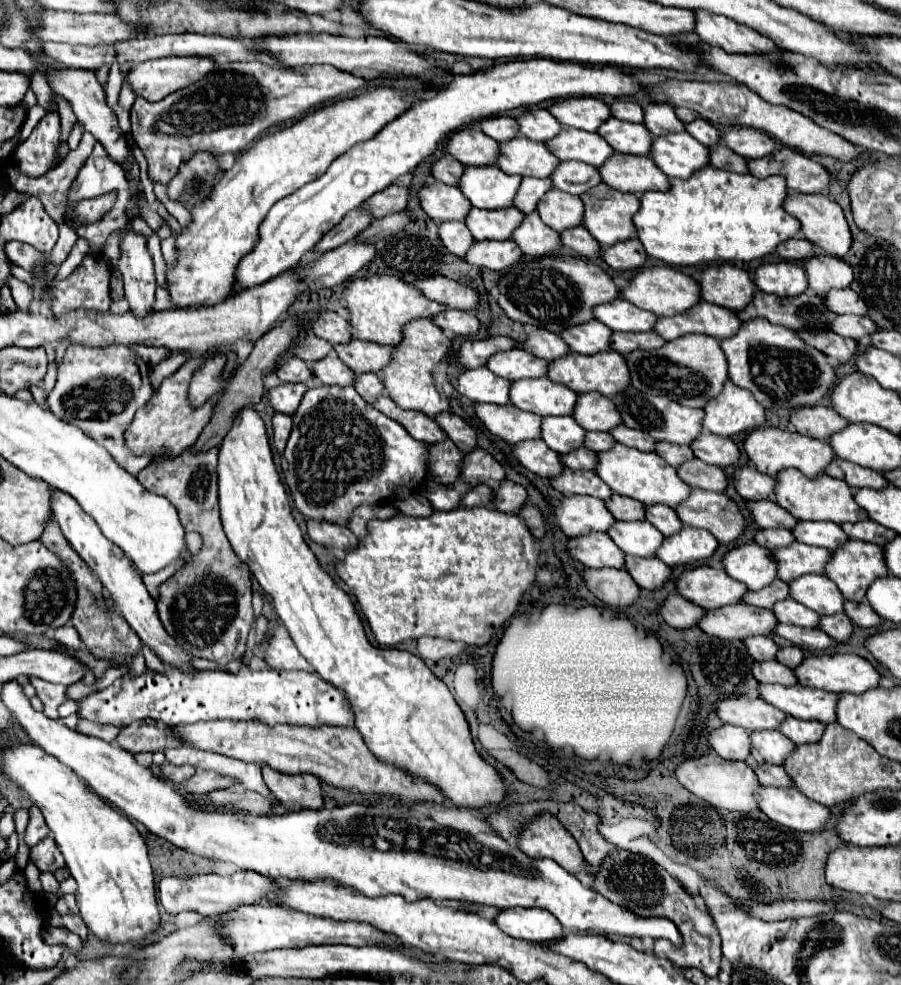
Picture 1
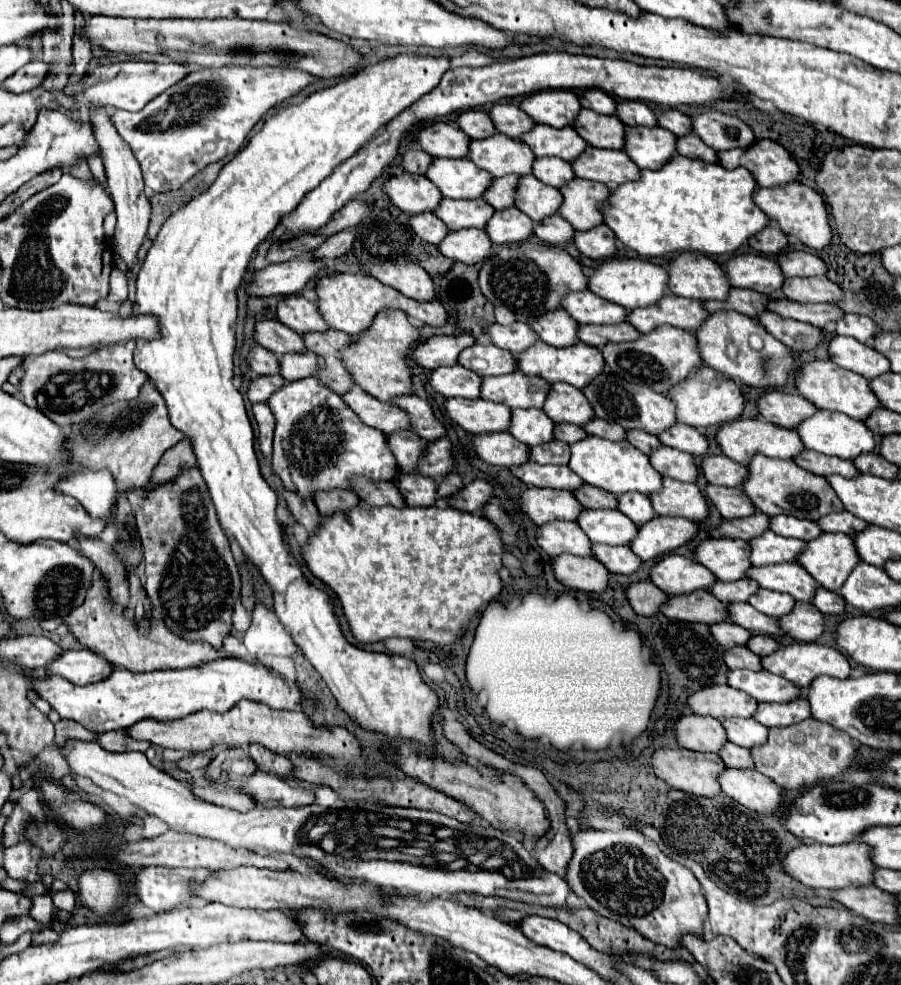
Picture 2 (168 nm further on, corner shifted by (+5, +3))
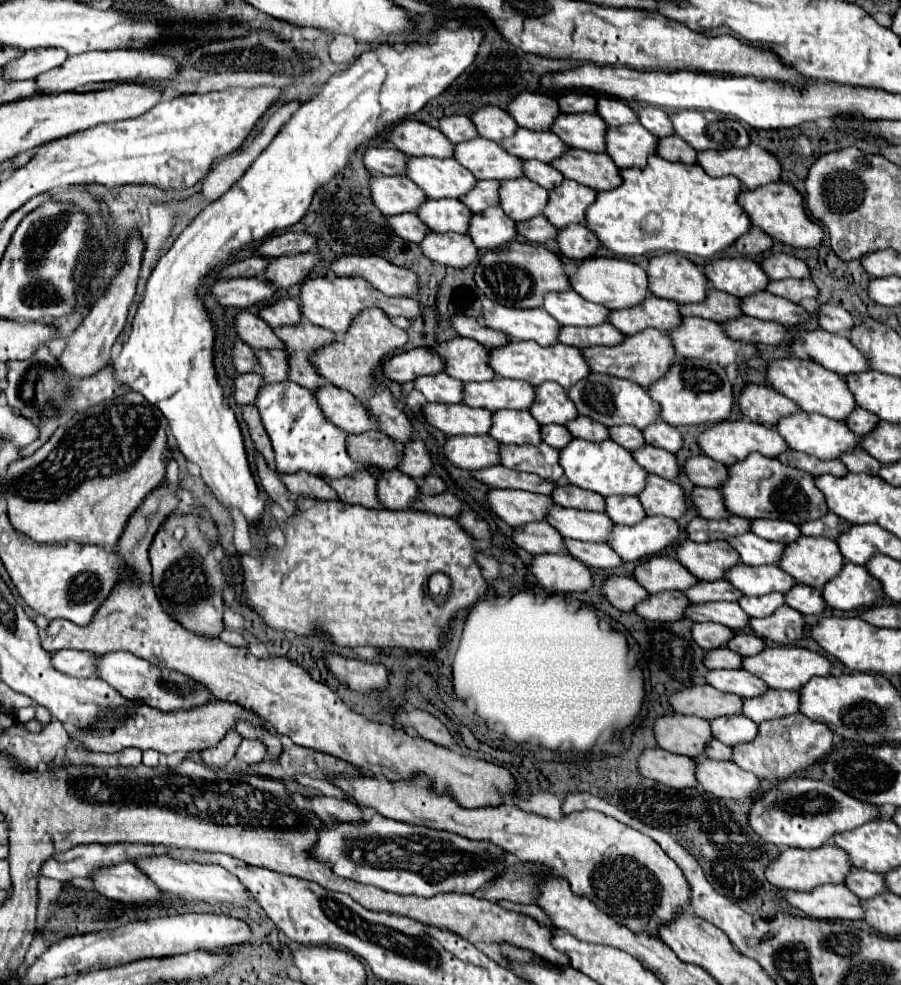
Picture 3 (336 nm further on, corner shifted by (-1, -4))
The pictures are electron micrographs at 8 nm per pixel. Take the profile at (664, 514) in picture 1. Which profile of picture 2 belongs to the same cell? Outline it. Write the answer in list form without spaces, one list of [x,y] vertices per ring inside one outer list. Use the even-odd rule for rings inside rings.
[[[632,491],[632,493],[618,495],[616,499],[618,499],[618,511],[622,511],[626,517],[630,517],[636,525],[646,523],[646,519],[656,517],[656,513],[652,511],[652,505],[648,503],[646,495]]]

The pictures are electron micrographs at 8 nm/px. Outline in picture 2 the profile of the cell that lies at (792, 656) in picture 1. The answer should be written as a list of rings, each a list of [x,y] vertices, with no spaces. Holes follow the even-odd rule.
[[[752,635],[752,637],[748,639],[746,647],[748,647],[752,653],[764,657],[764,655],[770,655],[772,651],[776,651],[778,641],[776,641],[774,637],[770,637],[770,635]]]

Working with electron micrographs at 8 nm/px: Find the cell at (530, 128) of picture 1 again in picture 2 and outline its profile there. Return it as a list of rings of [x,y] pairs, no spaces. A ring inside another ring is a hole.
[[[496,103],[488,111],[488,115],[496,131],[512,139],[518,139],[524,131],[530,131],[530,127],[534,125],[532,119],[528,119],[528,115],[524,115],[516,105],[510,105],[510,103]]]

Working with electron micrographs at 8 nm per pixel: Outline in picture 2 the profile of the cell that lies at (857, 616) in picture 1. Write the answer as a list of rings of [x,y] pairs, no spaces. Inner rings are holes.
[[[818,587],[818,589],[816,589],[816,593],[814,593],[814,597],[812,597],[812,605],[814,605],[820,613],[824,613],[824,615],[838,615],[838,613],[842,613],[844,607],[846,607],[844,599],[840,599],[838,593],[828,591],[828,589],[824,589],[824,587]]]

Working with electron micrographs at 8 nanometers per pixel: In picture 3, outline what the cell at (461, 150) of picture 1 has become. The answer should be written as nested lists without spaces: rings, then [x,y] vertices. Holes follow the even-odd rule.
[[[402,120],[388,132],[388,142],[408,156],[452,158],[454,144],[438,130],[418,120]]]

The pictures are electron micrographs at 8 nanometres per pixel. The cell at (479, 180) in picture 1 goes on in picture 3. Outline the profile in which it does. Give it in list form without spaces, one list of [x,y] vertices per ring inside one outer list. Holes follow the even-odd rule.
[[[410,158],[408,160],[408,178],[412,178],[428,198],[462,198],[476,186],[474,174],[464,166],[458,166],[454,158]]]

